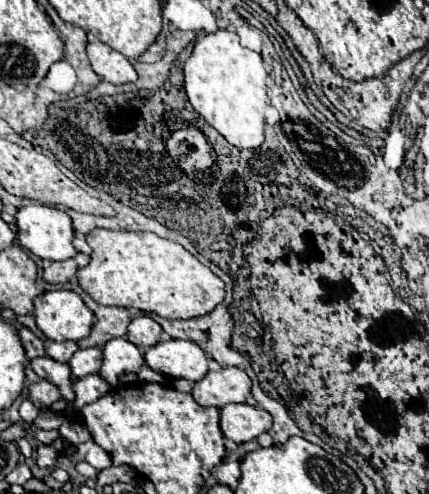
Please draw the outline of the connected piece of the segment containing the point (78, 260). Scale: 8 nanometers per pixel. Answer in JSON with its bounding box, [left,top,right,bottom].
[44,253,90,285]

